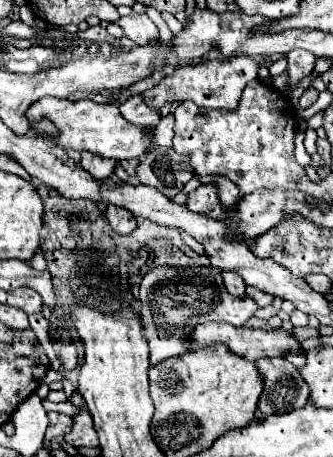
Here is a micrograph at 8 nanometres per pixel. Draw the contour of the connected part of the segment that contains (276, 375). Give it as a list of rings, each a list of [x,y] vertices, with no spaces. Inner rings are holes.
[[[266,357],[258,359],[256,367],[264,381],[264,391],[258,399],[256,411],[258,419],[264,419],[266,415],[290,413],[308,403],[308,385],[290,361],[284,357]]]

